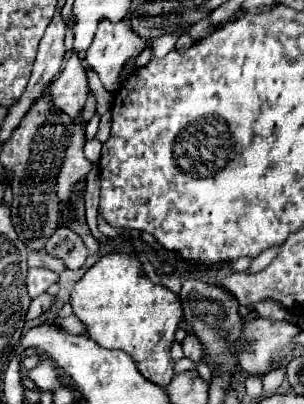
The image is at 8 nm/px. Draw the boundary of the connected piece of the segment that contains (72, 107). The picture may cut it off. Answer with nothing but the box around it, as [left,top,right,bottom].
[47,54,89,118]

